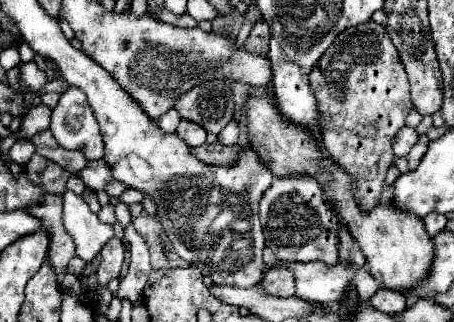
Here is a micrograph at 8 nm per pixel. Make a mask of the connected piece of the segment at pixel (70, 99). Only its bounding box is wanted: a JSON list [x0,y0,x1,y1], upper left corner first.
[51,87,105,161]

